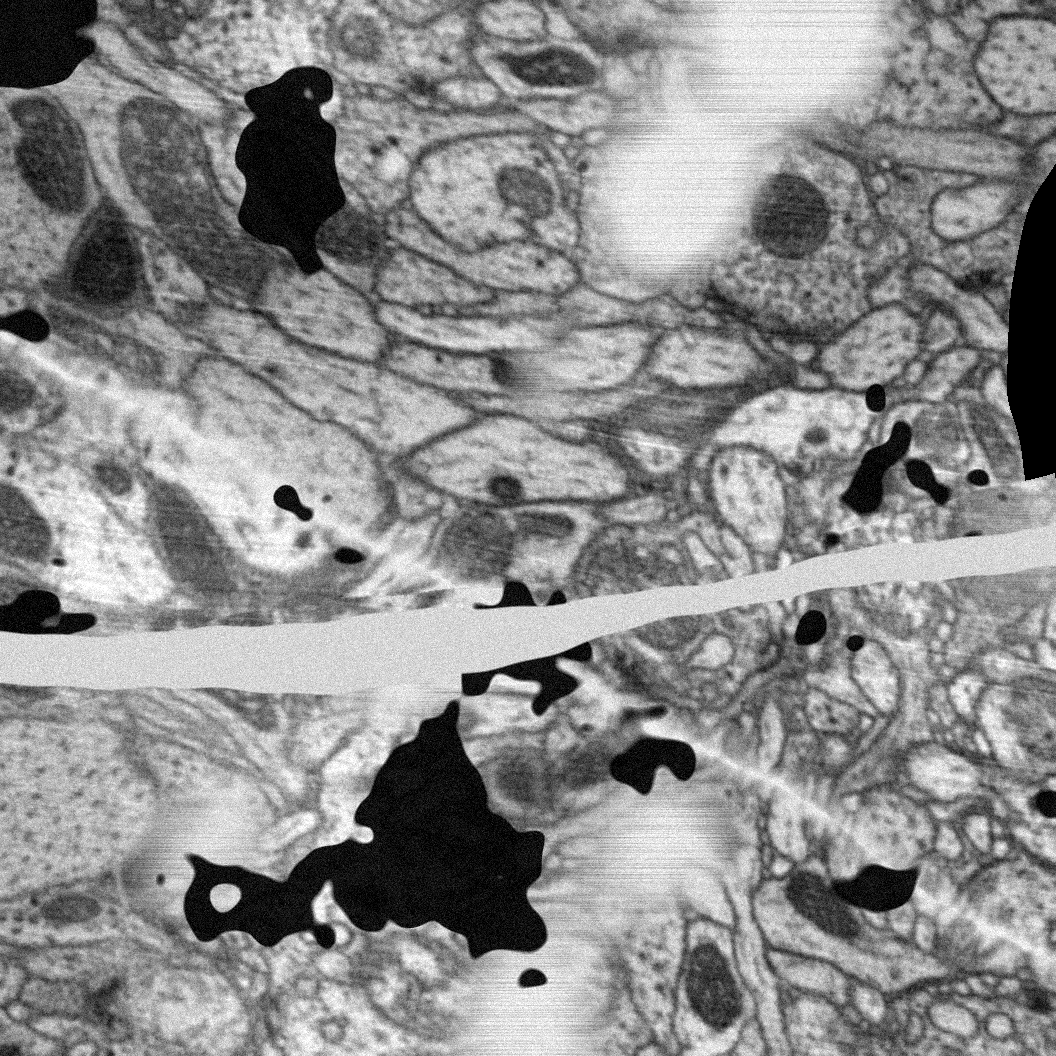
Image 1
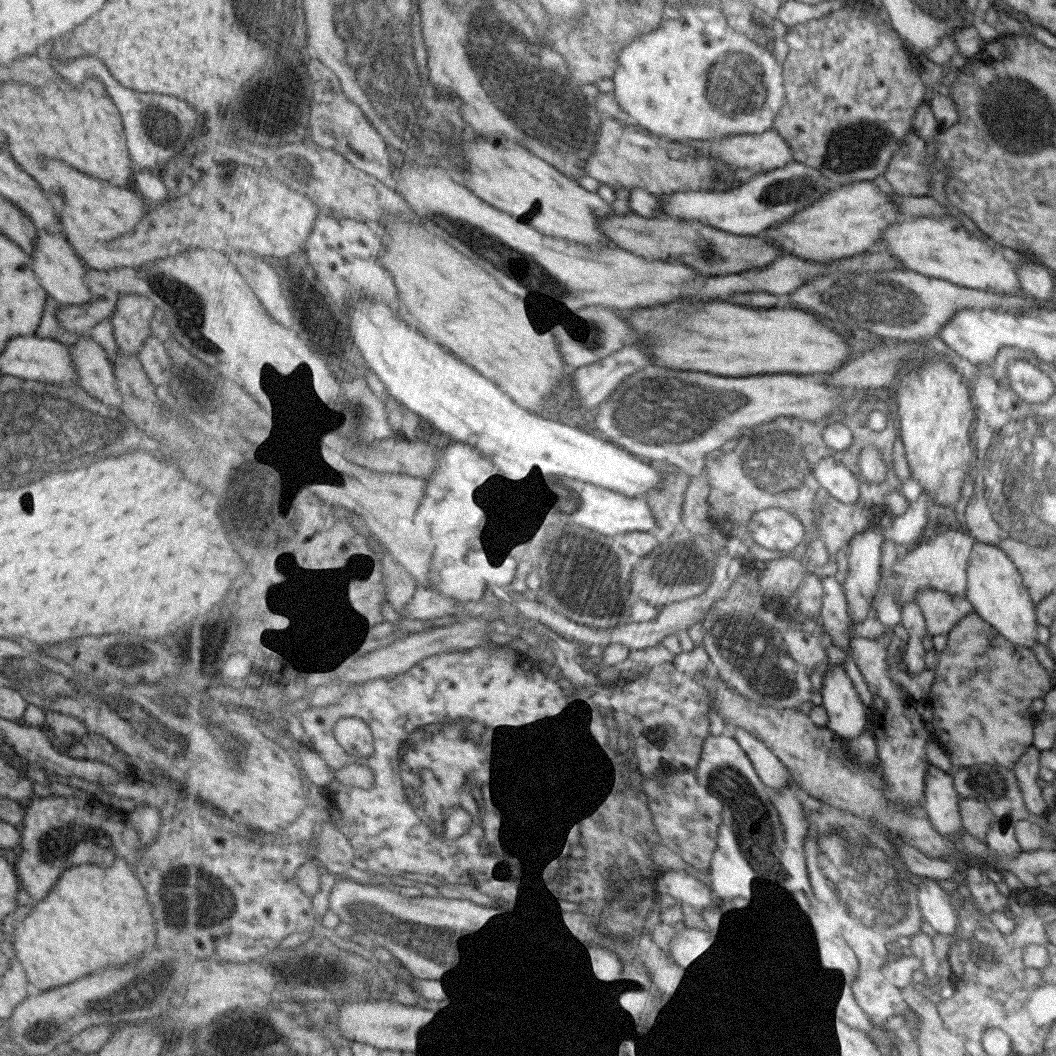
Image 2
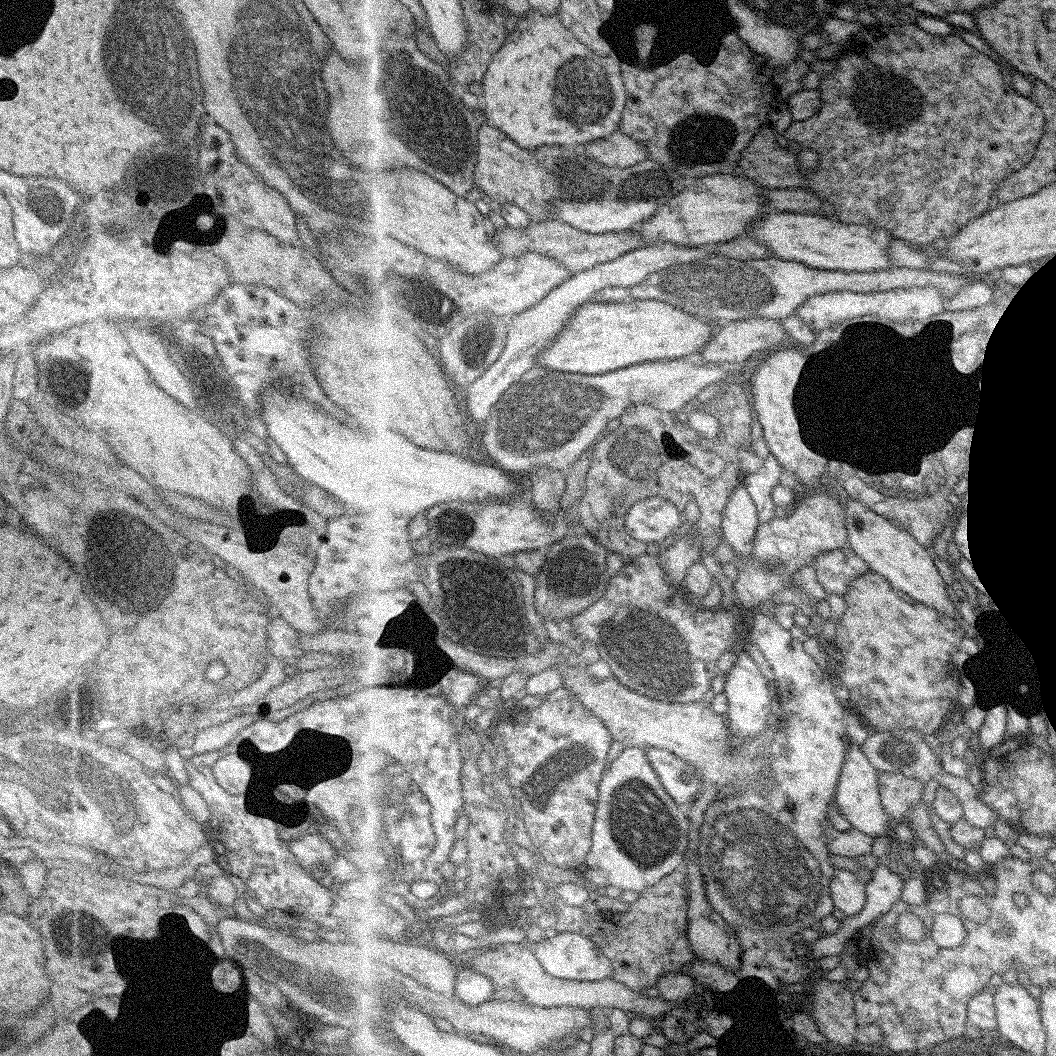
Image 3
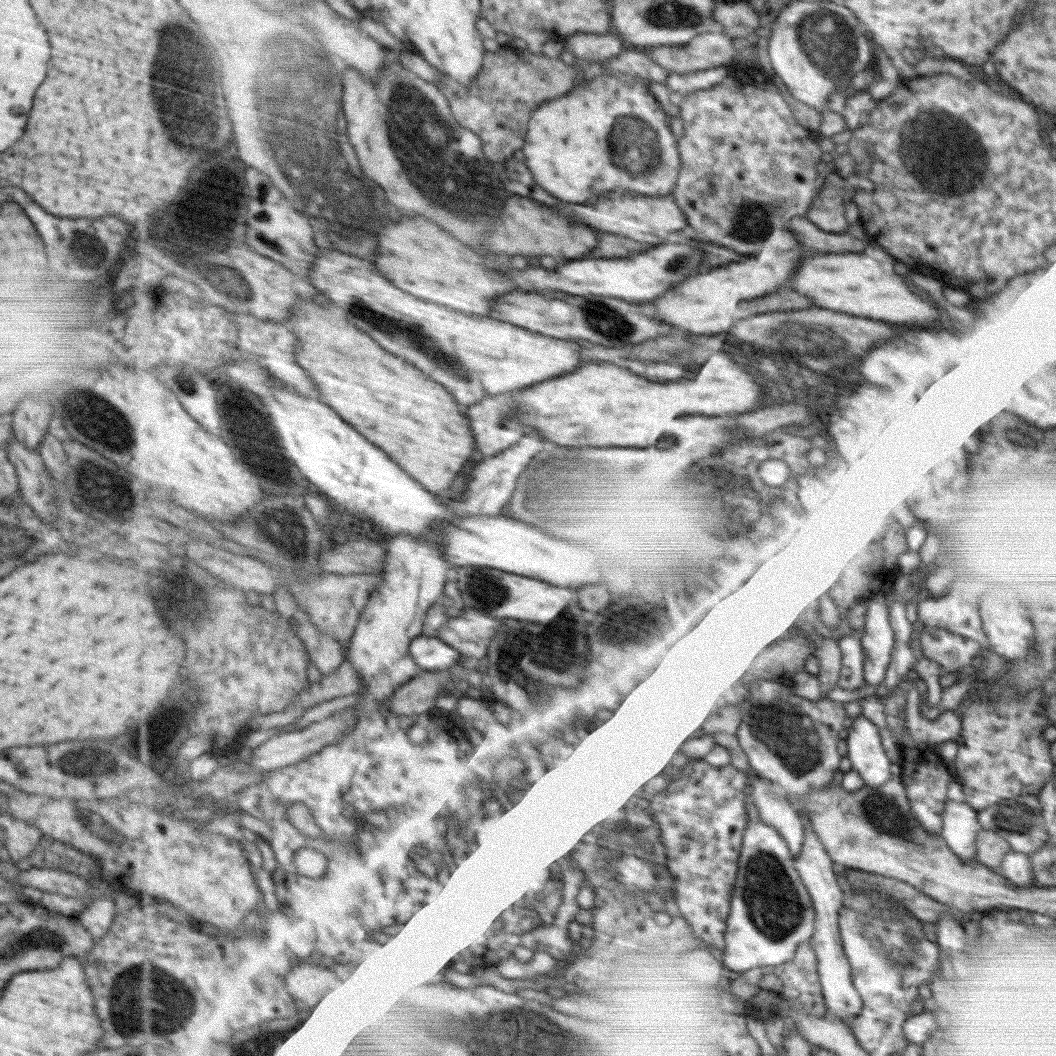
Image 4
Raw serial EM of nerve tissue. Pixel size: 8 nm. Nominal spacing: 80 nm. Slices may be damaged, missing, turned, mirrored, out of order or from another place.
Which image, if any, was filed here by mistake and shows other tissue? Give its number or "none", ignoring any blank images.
none

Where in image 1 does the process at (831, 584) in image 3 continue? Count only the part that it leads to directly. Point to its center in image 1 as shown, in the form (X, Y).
(822, 713)

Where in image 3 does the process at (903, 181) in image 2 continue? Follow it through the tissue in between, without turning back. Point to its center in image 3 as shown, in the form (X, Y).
(767, 161)

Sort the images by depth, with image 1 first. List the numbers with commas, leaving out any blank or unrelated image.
1, 4, 2, 3

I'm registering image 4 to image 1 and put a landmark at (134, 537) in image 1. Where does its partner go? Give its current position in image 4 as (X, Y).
(206, 434)

